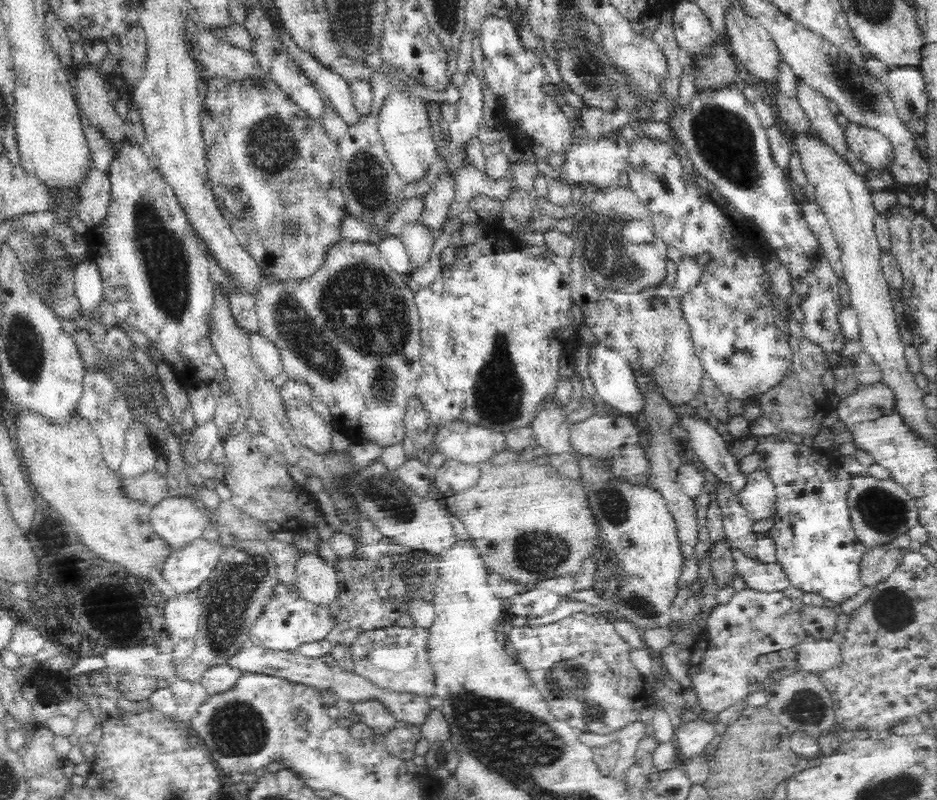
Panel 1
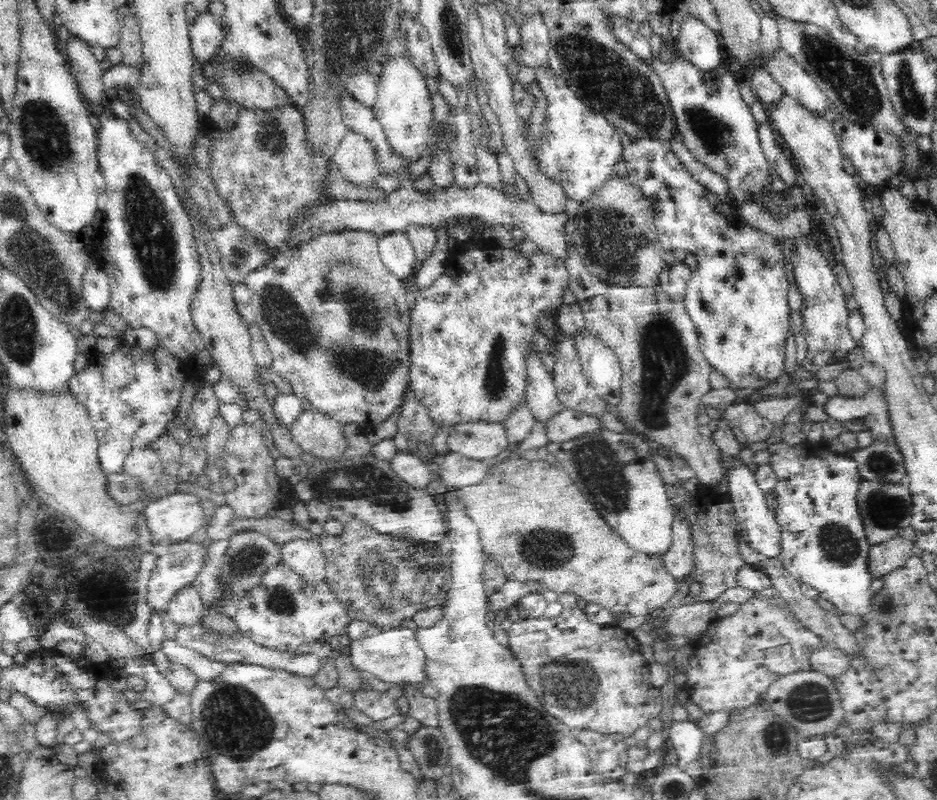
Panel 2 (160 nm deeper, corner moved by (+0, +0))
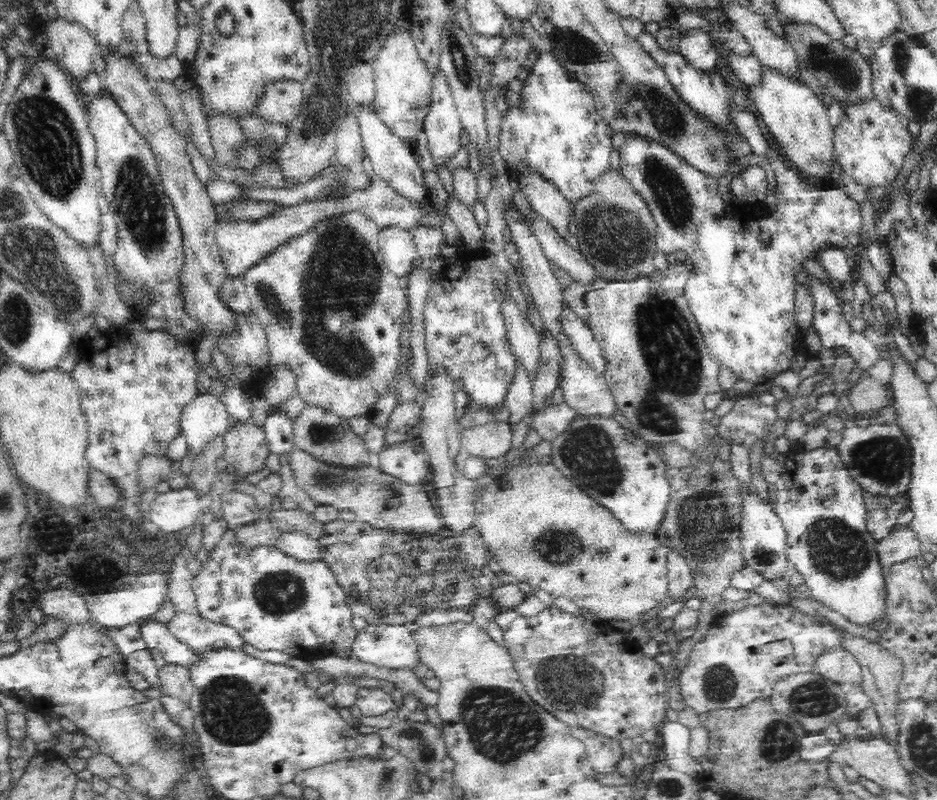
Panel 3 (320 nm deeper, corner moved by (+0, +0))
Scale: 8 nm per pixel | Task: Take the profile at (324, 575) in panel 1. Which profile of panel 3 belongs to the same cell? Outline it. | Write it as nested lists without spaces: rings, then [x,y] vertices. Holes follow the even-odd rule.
[[[302,532],[281,534],[275,546],[298,562],[313,564],[322,560],[319,540],[308,537]]]

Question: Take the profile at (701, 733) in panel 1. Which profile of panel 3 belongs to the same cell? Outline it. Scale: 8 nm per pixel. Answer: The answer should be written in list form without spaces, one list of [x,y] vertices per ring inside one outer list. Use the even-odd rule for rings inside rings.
[[[667,720],[661,727],[657,742],[663,747],[666,755],[663,763],[686,775],[696,777],[702,772],[702,766],[699,760],[689,754],[691,729],[678,721]]]

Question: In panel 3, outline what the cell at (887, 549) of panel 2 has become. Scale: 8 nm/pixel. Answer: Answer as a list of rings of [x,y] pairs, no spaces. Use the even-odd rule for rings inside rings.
[[[897,525],[892,533],[877,542],[876,546],[881,567],[887,566],[888,568],[906,562],[909,558],[920,555],[921,552],[916,535],[908,526],[902,525]]]

